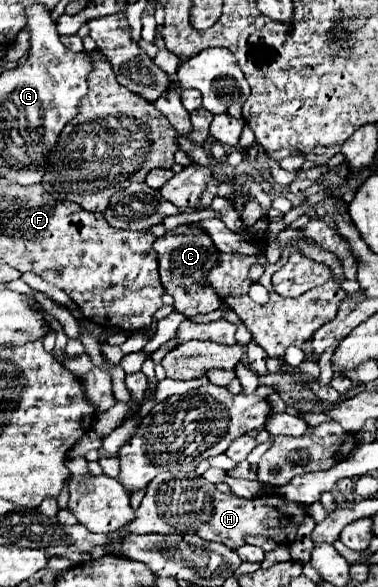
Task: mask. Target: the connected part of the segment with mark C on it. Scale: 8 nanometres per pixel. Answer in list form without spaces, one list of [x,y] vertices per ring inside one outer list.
[[[191,225],[175,227],[155,241],[155,251],[159,253],[161,283],[165,291],[173,295],[175,311],[183,313],[185,317],[193,317],[211,313],[223,305],[223,301],[219,301],[219,295],[211,289],[211,285],[207,285],[207,273],[211,271],[211,265],[219,261],[219,251],[207,233],[193,229]]]

